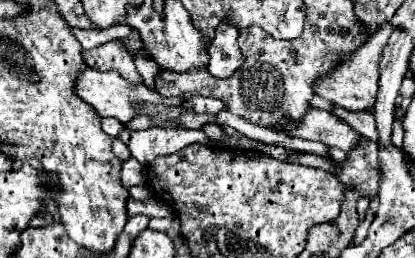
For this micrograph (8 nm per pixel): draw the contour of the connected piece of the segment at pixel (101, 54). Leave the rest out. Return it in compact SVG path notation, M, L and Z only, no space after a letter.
M110 41L100 47L94 47L90 51L84 51L84 61L88 67L100 69L100 71L118 71L126 77L126 81L142 83L140 73L136 71L134 59L128 55L128 49L120 41Z

